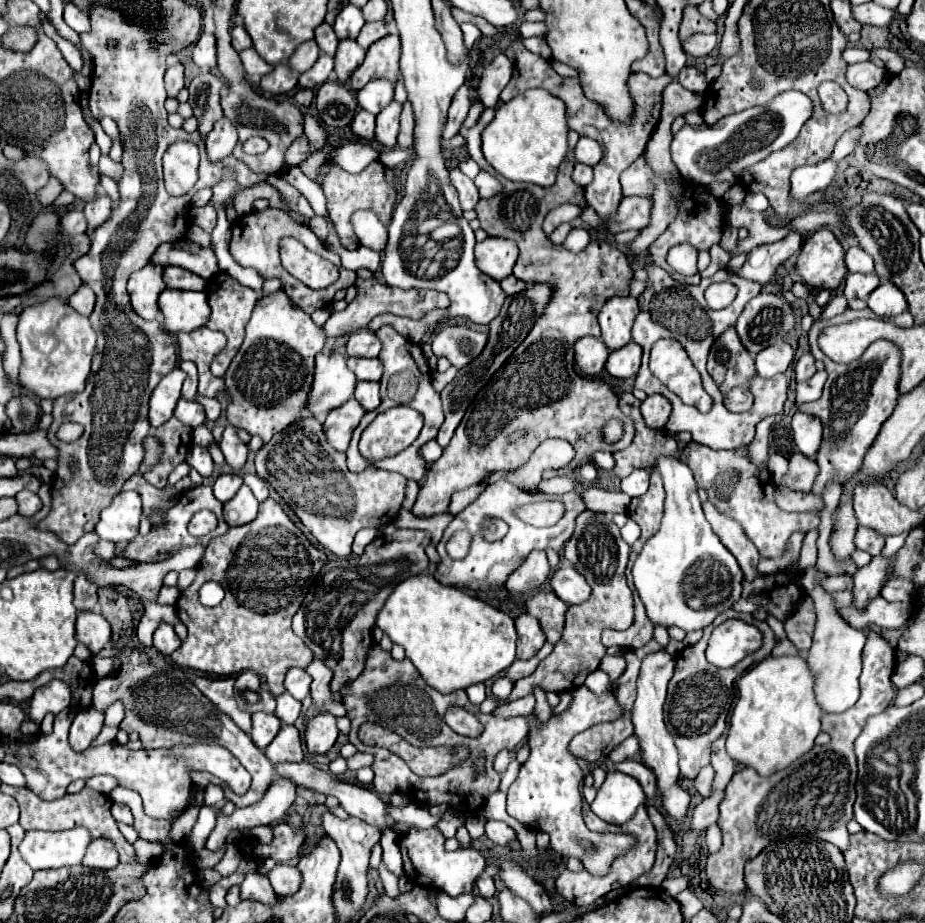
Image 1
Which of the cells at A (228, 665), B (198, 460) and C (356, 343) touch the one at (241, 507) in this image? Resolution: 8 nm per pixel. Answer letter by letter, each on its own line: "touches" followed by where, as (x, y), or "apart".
A: touches (248, 522)
B: apart
C: apart

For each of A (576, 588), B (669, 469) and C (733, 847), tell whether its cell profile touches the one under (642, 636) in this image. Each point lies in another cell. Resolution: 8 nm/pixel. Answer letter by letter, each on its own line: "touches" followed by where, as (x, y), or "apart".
A: apart
B: touches (649, 619)
C: apart

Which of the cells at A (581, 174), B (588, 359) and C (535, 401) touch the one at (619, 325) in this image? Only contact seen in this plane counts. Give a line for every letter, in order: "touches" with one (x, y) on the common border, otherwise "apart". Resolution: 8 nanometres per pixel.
A: apart
B: touches (604, 343)
C: touches (600, 310)

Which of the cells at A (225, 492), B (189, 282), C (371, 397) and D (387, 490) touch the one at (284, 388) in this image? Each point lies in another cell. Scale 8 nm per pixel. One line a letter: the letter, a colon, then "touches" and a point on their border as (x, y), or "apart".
A: apart
B: apart
C: apart
D: touches (284, 428)

